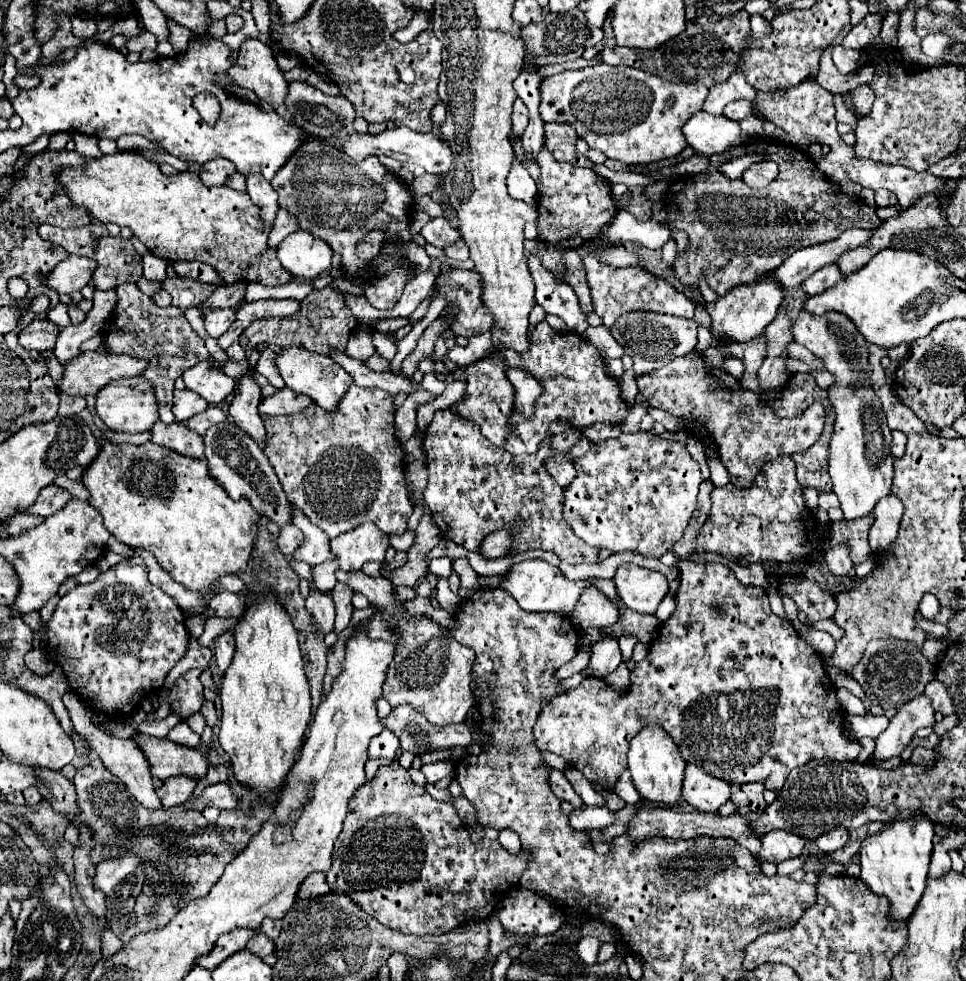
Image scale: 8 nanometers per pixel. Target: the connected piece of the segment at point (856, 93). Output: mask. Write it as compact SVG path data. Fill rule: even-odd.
M858 86L856 90L850 92L850 98L852 98L854 116L866 116L866 112L870 112L870 108L872 108L874 92L868 86Z

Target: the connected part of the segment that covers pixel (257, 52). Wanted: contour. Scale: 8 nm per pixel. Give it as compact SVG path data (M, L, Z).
M246 38L240 46L238 62L228 70L228 74L238 86L256 92L262 102L272 104L276 114L292 122L292 116L284 106L288 82L278 70L270 46L262 44L258 38Z

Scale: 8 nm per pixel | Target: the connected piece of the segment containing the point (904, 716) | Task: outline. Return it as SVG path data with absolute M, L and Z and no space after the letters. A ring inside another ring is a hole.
M926 694L906 702L898 708L896 716L890 720L890 726L876 738L876 760L886 760L900 756L900 752L910 744L918 728L934 726L934 708Z

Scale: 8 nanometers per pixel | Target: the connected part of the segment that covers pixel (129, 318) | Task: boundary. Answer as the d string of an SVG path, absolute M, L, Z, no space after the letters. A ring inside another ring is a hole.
M126 282L116 288L118 302L116 302L116 316L112 320L110 332L104 336L104 346L110 352L124 352L130 356L150 356L148 368L168 368L160 376L154 378L154 390L158 396L158 414L162 422L174 422L172 414L172 394L176 378L180 376L180 370L176 368L192 368L198 360L209 360L210 355L204 346L204 340L200 338L184 318L184 312L180 308L168 306L160 308L154 304L152 298L142 294L136 284ZM182 344L186 344L186 356L182 354Z

